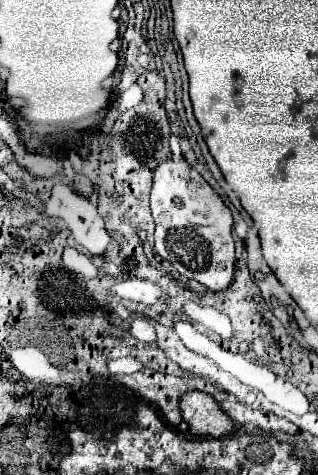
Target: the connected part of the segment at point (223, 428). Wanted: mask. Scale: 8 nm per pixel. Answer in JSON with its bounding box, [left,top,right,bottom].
[182,392,234,436]

